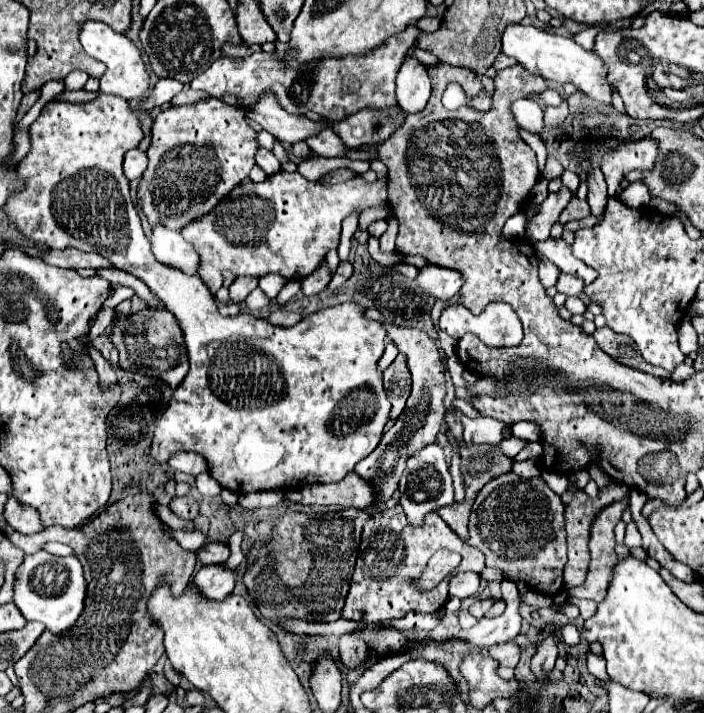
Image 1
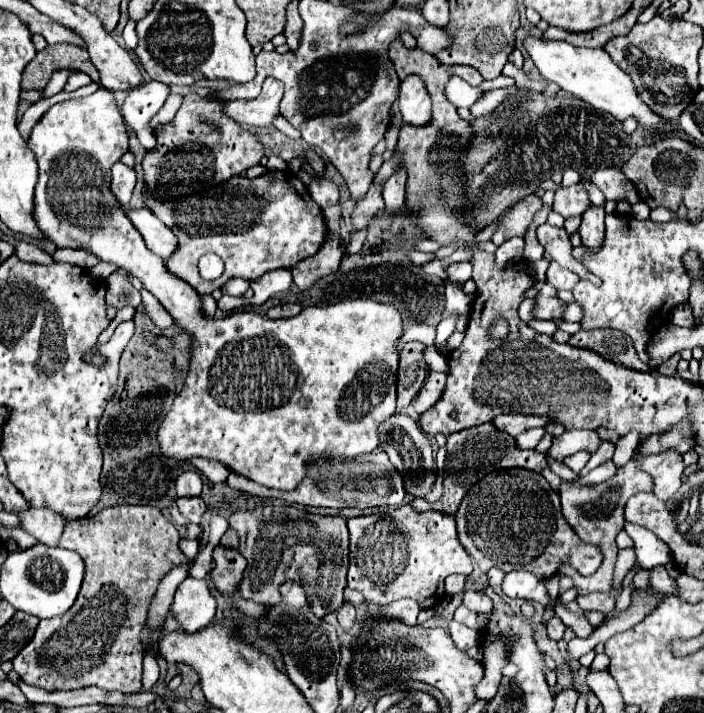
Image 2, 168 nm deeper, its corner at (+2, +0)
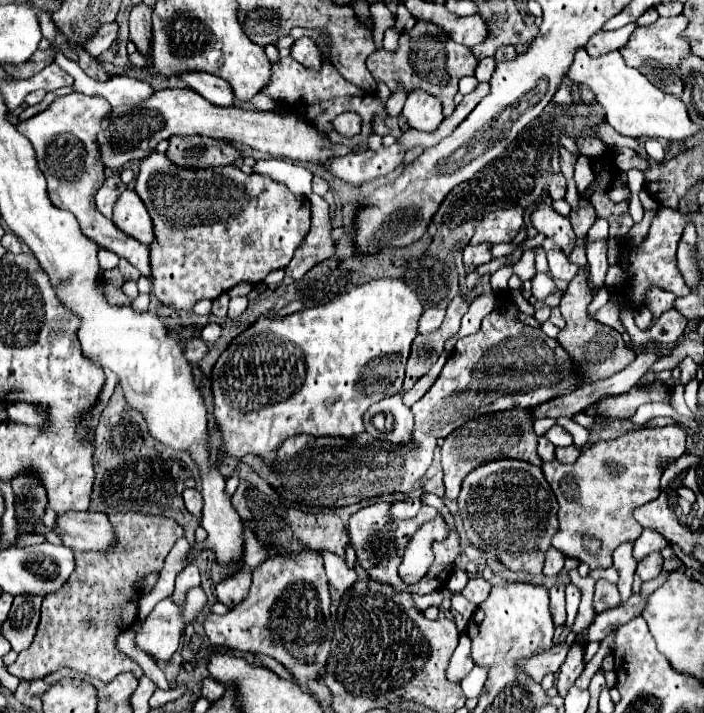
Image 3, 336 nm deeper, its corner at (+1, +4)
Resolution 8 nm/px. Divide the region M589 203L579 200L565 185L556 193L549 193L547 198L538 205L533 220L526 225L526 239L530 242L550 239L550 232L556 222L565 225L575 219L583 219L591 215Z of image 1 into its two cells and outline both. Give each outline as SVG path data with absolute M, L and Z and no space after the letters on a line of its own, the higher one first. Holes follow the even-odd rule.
M565 185L556 193L549 193L547 198L538 205L536 215L533 220L528 221L526 225L526 239L530 242L545 241L550 239L550 232L553 224L558 222L561 211L567 207L571 198L574 196Z
M573 196L570 203L567 204L567 207L561 211L558 222L561 225L565 225L570 221L583 219L591 214L589 203L586 200L579 200L576 196Z

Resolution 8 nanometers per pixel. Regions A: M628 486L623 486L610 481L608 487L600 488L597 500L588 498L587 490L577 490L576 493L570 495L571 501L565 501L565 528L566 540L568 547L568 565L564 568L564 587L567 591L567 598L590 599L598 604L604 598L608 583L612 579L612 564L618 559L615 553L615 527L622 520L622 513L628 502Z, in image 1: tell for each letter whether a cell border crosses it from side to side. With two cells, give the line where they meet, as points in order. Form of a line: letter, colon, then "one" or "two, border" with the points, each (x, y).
A: two, border (627, 498), (612, 502), (594, 519), (588, 541), (590, 560), (584, 580), (566, 589)

